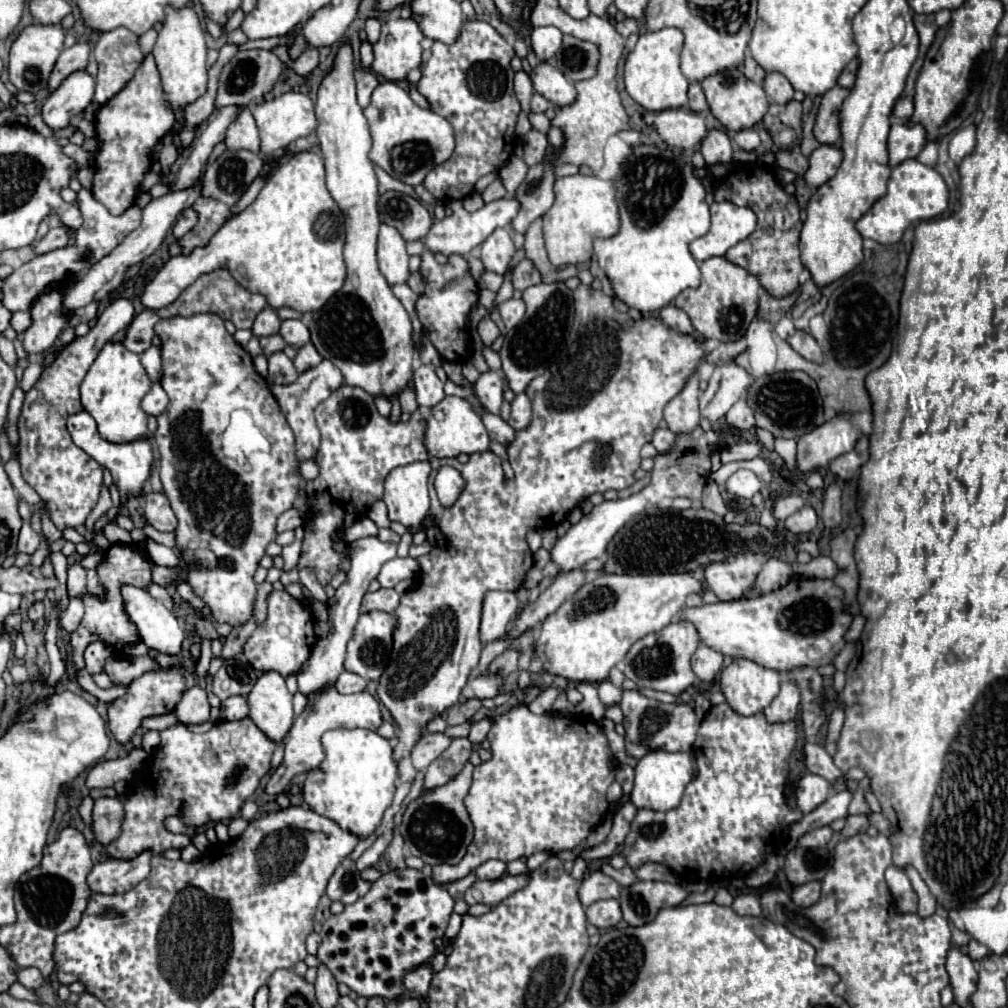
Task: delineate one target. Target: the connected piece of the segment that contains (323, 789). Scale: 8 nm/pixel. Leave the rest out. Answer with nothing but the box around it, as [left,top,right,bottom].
[302,730,398,838]

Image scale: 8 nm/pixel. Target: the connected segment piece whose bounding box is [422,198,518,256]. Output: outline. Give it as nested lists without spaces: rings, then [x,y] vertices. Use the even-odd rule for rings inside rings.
[[[502,198],[502,200],[496,200],[496,202],[484,204],[476,212],[466,212],[462,208],[460,200],[452,200],[450,208],[452,208],[452,216],[446,216],[444,220],[434,222],[428,236],[422,240],[424,246],[434,254],[440,252],[440,254],[446,254],[446,256],[452,256],[452,254],[466,256],[472,248],[482,244],[498,226],[508,226],[512,222],[512,218],[518,214],[518,202],[512,200],[512,198],[510,200]]]

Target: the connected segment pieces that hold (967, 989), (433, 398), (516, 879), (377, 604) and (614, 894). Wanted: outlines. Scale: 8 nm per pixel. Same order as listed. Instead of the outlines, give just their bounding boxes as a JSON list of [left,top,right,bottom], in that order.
[[946,946,978,1006],[414,366,444,406],[464,874,528,906],[362,588,400,614],[580,870,620,908]]

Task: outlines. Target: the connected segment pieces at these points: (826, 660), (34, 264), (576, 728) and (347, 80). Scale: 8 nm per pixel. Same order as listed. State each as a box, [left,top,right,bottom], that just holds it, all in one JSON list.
[[680,576,852,672],[2,188,142,312],[432,706,616,884],[308,44,412,396]]

